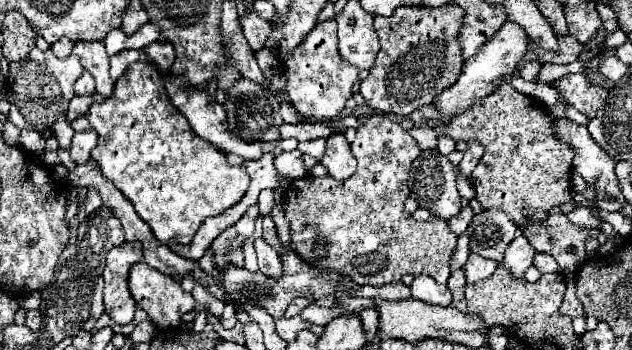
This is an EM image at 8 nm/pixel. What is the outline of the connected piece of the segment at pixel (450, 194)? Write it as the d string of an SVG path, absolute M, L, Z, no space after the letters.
M421 151L409 171L411 197L417 201L419 207L429 209L431 215L435 215L439 219L447 221L447 219L455 217L461 211L461 197L455 187L455 171L457 171L457 167L451 165L445 155L433 153L433 151Z

